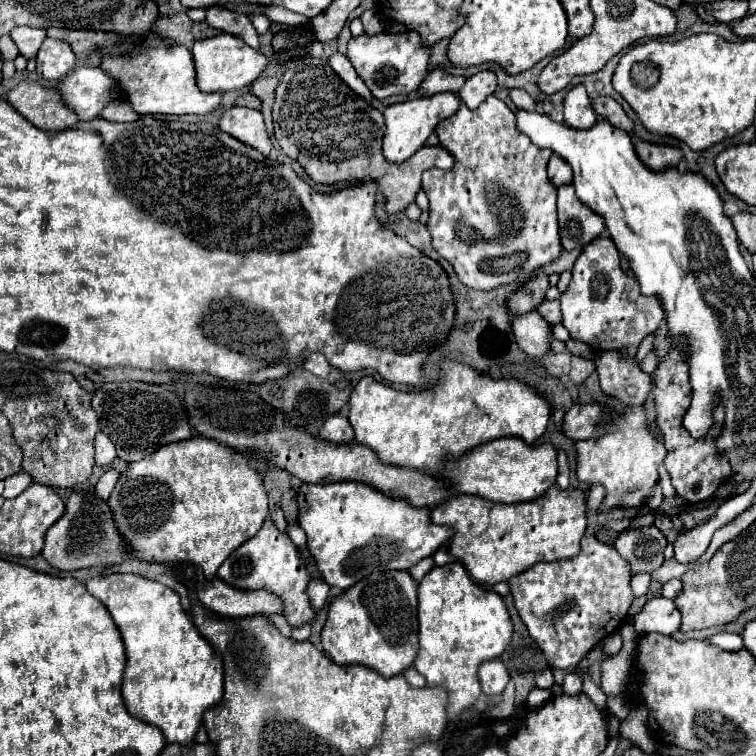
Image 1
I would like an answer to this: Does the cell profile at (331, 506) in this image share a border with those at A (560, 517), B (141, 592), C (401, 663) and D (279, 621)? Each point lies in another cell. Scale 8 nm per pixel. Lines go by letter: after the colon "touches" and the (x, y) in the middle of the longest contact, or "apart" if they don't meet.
A: touches (443, 525)
B: apart
C: touches (375, 572)
D: apart

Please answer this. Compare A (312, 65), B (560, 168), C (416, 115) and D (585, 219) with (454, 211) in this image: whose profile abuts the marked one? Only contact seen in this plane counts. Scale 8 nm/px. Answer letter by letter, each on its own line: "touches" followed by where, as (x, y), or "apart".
A: touches (437, 168)
B: touches (547, 172)
C: touches (448, 117)
D: touches (557, 218)

